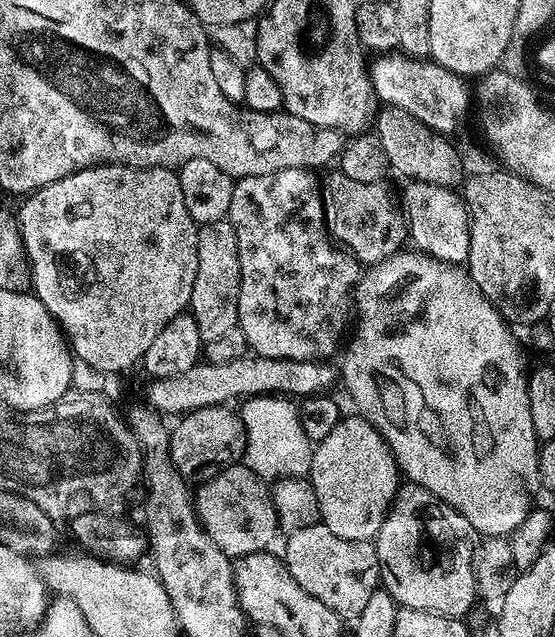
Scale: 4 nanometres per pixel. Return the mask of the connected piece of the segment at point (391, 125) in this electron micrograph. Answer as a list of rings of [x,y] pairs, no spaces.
[[[381,108],[376,114],[374,132],[386,150],[388,167],[393,174],[401,173],[408,181],[421,181],[447,189],[463,186],[466,172],[464,173],[464,161],[460,158],[459,151],[448,142],[451,140],[445,134],[435,133],[414,119],[414,115],[401,109]]]

